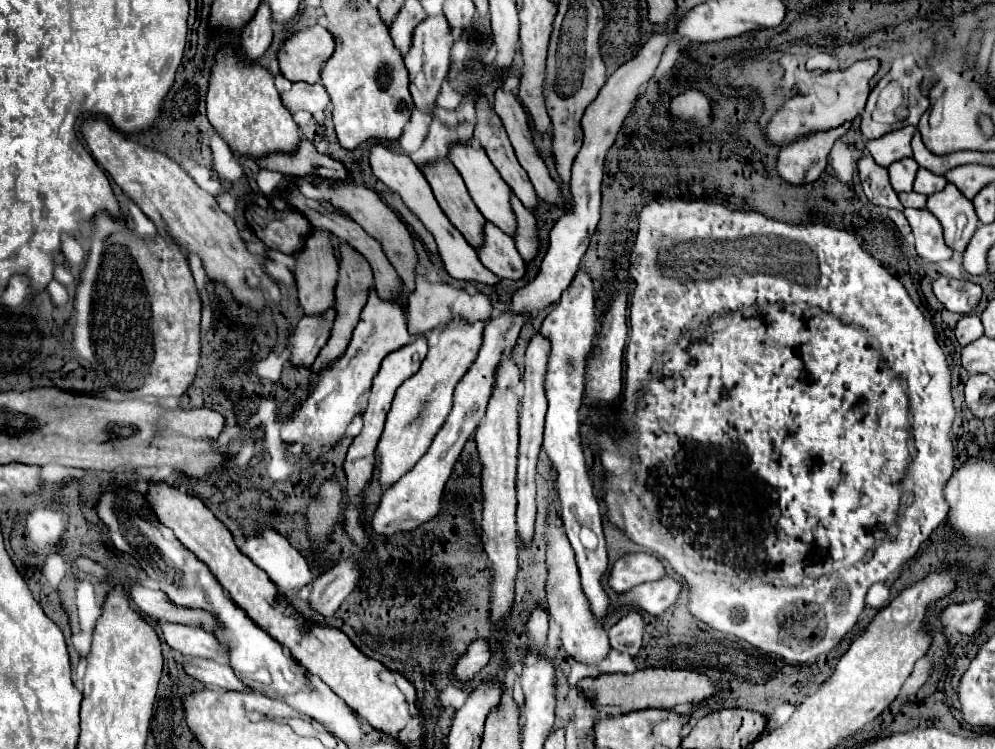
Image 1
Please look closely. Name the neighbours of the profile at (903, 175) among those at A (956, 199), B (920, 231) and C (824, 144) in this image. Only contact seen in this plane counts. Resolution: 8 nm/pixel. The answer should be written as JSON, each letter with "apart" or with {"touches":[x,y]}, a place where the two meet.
{"A":"apart","B":"apart","C":"apart"}

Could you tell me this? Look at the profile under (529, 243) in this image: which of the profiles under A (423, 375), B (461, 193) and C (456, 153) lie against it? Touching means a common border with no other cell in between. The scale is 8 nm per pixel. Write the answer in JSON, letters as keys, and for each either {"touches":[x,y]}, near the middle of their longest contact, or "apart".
{"A":"apart","B":"apart","C":{"touches":[514,215]}}

